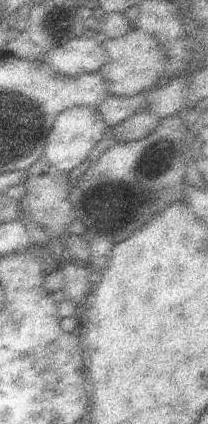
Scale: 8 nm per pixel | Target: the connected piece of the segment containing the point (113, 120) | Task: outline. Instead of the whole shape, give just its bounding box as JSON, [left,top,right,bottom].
[96,93,144,127]

